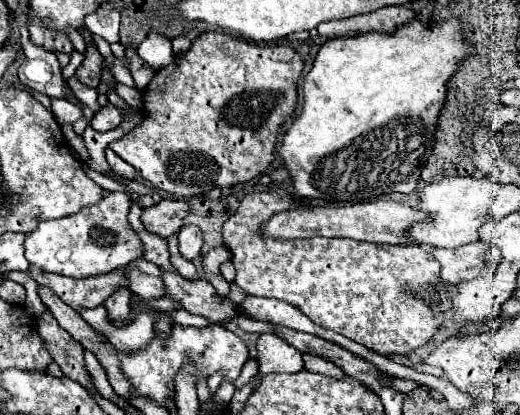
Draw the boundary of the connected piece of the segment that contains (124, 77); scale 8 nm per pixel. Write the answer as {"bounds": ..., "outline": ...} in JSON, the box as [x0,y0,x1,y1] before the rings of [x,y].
{"bounds":[111,59,136,88],"outline":[[[115,59],[112,63],[111,74],[122,84],[136,88],[127,59]]]}

